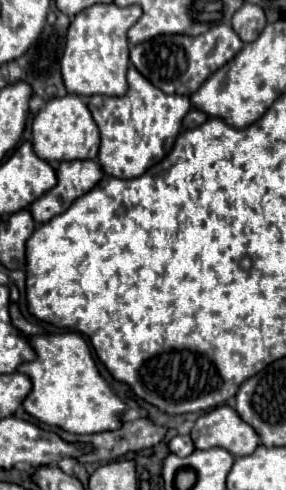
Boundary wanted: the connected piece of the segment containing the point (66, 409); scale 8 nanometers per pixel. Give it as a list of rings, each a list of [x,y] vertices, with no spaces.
[[[64,332],[30,336],[30,346],[34,348],[36,358],[18,366],[18,372],[32,380],[32,390],[24,400],[24,408],[30,416],[48,426],[58,426],[70,434],[96,434],[120,424],[126,404],[100,376],[90,348],[80,334]]]

